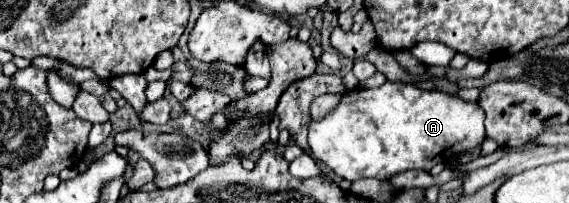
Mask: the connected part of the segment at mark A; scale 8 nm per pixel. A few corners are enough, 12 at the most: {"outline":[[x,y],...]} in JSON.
{"outline":[[354,89],[308,145],[380,181],[474,149],[484,109],[438,89]]}

